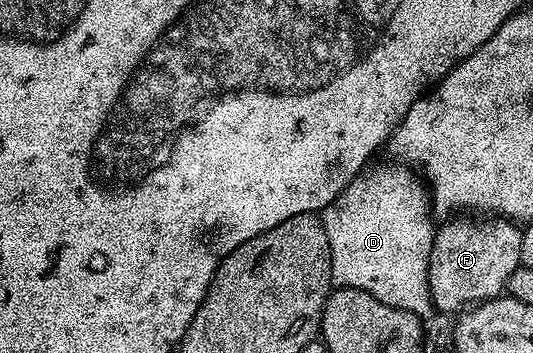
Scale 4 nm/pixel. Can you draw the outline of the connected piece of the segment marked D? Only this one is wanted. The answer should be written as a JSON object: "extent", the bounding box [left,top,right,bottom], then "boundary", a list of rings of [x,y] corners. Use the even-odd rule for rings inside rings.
{"extent":[320,163,435,317],"boundary":[[[404,163],[377,165],[357,174],[336,199],[320,214],[331,247],[331,275],[333,285],[343,289],[367,291],[391,307],[411,311],[416,317],[434,316],[433,300],[427,279],[431,247],[435,232],[434,214],[431,212],[429,190],[422,178]]]}

